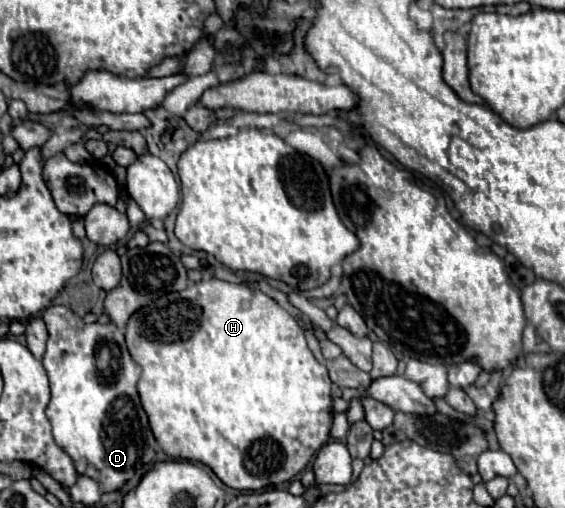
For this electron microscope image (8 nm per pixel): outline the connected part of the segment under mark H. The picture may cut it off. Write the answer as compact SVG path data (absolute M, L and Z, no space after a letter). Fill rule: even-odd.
M204 278L200 282L188 284L188 288L182 292L164 294L162 298L136 310L130 316L126 324L126 346L132 360L142 368L142 374L138 380L138 394L140 394L142 408L148 414L152 434L158 440L160 448L174 460L194 460L210 466L212 472L230 488L262 490L272 484L288 482L298 472L304 470L304 466L312 460L312 456L330 438L334 412L332 412L332 396L330 396L332 382L328 378L328 370L310 352L304 332L300 330L300 324L284 308L280 308L270 296L262 294L260 290L252 290L242 284L230 284L218 278Z

